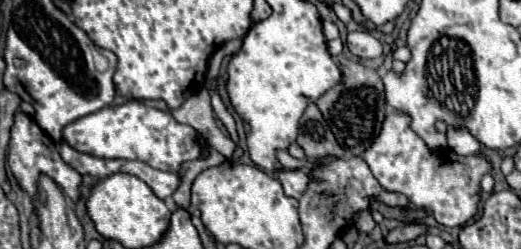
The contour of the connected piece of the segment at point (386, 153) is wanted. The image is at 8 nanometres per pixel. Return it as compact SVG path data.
M398 110L386 114L378 138L372 142L370 150L364 152L364 160L384 190L404 194L414 206L430 210L436 222L448 228L464 226L474 218L482 194L480 178L492 170L482 150L472 156L460 156L452 150L442 150L442 154L440 150L430 150L410 128L410 114Z

